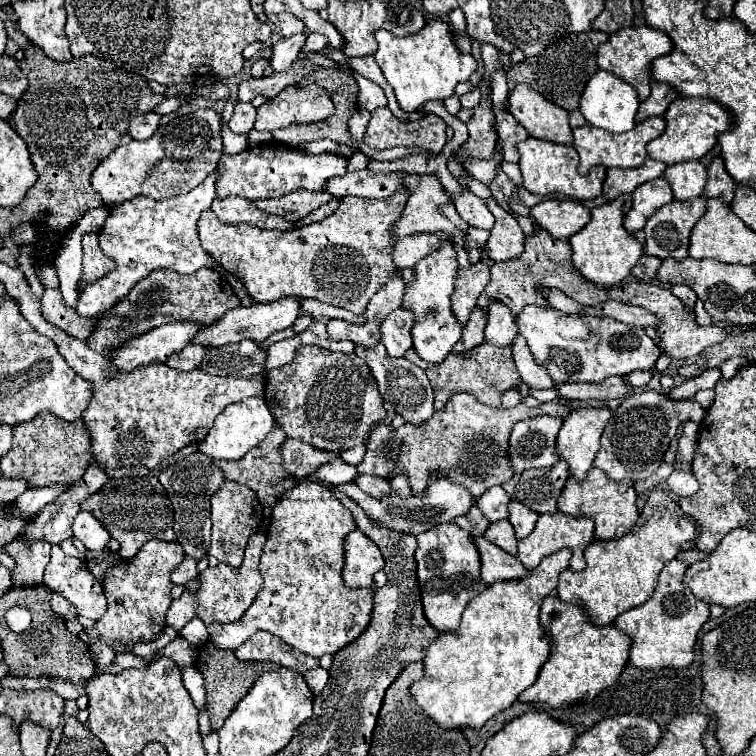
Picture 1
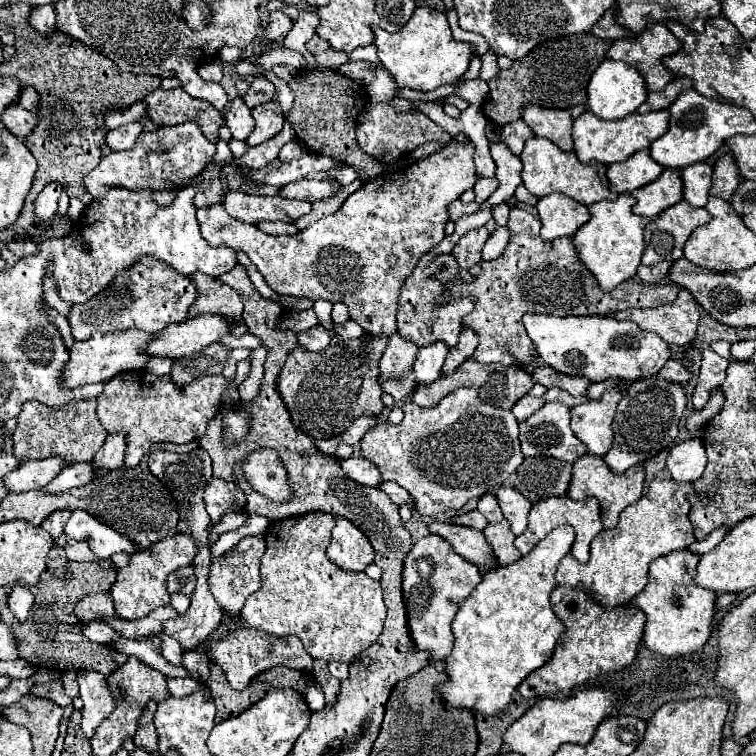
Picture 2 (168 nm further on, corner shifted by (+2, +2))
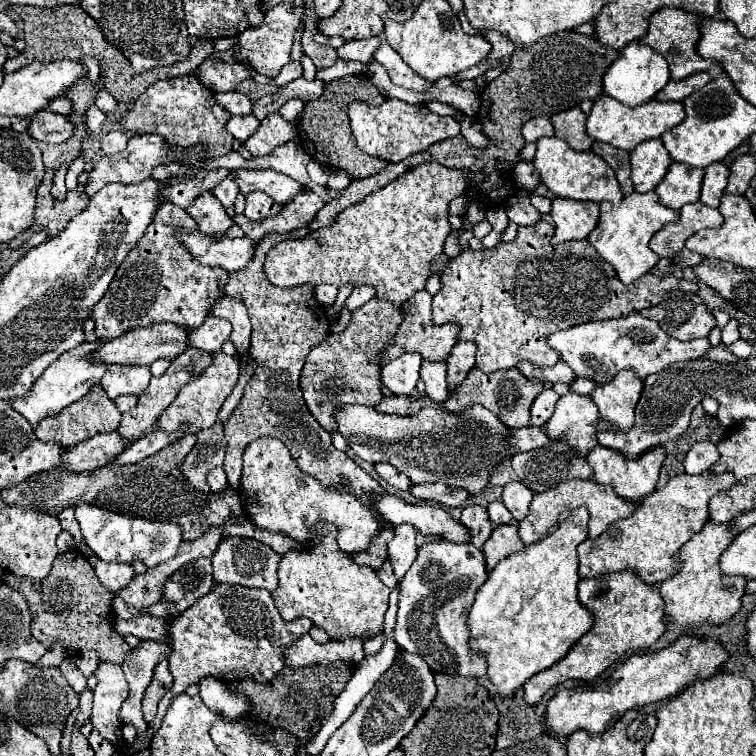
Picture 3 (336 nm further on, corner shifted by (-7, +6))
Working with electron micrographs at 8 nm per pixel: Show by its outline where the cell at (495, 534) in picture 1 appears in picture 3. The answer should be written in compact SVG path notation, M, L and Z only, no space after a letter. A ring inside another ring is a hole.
M507 524L507 526L495 526L491 538L487 540L485 548L483 548L483 554L485 554L485 566L487 566L487 572L493 570L493 566L513 554L513 552L521 552L525 550L525 546L521 544L521 538L517 534L517 528L515 524Z

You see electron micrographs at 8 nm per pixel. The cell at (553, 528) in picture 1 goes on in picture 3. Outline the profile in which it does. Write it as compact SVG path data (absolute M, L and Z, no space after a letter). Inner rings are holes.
M573 478L573 480L567 480L567 482L551 488L551 490L545 490L543 494L535 494L533 496L533 502L529 506L527 518L521 520L521 522L517 522L519 538L523 540L523 544L535 544L535 542L543 540L551 530L555 530L579 506L585 506L589 510L589 514L591 514L589 536L597 538L615 520L631 516L639 504L637 502L629 502L629 500L621 500L621 496L617 496L611 486L601 486L601 484L593 482L593 480Z

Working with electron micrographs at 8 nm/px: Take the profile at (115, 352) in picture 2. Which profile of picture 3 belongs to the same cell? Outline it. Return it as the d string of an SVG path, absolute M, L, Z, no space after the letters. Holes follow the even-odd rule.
M85 342L65 354L61 354L45 372L43 376L39 376L39 380L33 384L31 392L27 394L27 398L23 400L13 400L11 406L21 412L31 426L37 426L43 418L49 416L57 416L63 408L67 408L71 402L77 402L83 394L87 394L87 390L93 384L99 384L101 376L105 374L107 366L105 364L91 364L91 360L87 360L87 356L99 348L99 342Z

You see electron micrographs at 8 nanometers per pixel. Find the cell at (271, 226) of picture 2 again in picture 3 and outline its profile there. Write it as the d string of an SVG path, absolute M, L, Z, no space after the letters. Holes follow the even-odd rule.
M299 228L287 236L271 234L265 236L257 246L255 254L249 260L247 268L239 272L231 272L229 282L225 286L225 294L229 298L237 298L245 304L249 312L249 320L253 326L251 332L251 346L249 356L255 362L255 374L245 386L245 394L231 414L231 418L225 422L225 438L227 438L227 454L225 454L225 474L231 488L239 488L241 480L241 454L257 438L279 438L283 444L291 450L293 460L299 464L299 468L313 478L317 478L327 488L339 488L343 492L351 492L357 496L367 508L373 510L379 524L385 524L377 510L371 504L371 494L385 492L377 480L373 480L367 472L363 472L345 452L339 452L331 444L329 432L319 426L319 422L311 416L309 408L305 406L305 400L299 390L299 374L305 364L305 356L315 344L321 344L329 334L329 320L325 314L325 308L315 298L315 286L303 284L297 288L277 288L273 286L265 272L263 272L263 260L267 252L283 238L305 238L309 234L309 228Z

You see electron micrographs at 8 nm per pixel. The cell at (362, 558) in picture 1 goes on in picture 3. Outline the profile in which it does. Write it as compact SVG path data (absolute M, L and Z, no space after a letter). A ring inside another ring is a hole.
M259 438L243 452L243 476L239 486L239 498L245 516L261 530L279 532L291 536L297 542L315 538L315 526L319 522L333 524L337 528L337 544L343 552L353 554L369 546L371 538L379 532L379 524L371 508L363 506L355 496L333 488L323 488L313 476L299 470L291 458L287 446L275 438Z

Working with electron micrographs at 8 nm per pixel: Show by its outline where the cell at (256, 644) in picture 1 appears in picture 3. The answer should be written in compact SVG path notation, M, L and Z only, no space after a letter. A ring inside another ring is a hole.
M215 584L209 594L199 598L171 624L173 646L169 656L169 670L173 674L173 686L159 700L159 712L155 720L147 726L147 734L137 736L133 744L137 754L149 748L149 742L153 734L159 730L161 718L169 708L171 698L183 694L187 686L199 684L199 680L207 676L219 678L223 682L241 682L247 678L255 682L267 682L279 670L283 670L283 650L289 648L303 634L307 634L311 626L313 624L307 618L283 622L267 590Z

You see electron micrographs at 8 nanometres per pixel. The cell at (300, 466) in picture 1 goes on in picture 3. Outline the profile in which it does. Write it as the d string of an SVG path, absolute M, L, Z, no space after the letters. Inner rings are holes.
M391 396L391 398L383 398L375 408L377 408L379 412L383 412L383 414L409 416L409 414L411 414L411 398L409 398L409 396Z

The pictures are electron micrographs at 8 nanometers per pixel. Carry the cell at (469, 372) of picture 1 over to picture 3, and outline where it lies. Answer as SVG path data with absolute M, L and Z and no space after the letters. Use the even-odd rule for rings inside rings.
M473 368L467 374L465 382L459 388L455 388L455 392L449 392L449 398L443 402L443 408L449 412L465 412L473 404L481 404L481 406L487 406L495 416L499 416L499 420L503 420L503 424L507 424L507 428L521 428L521 426L529 424L531 404L541 394L541 390L543 390L541 382L527 380L515 368L497 370L491 374L485 374L479 368Z

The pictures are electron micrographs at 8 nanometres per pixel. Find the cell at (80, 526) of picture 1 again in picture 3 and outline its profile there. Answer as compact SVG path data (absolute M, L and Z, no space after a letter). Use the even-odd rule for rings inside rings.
M77 504L75 518L81 526L83 538L87 546L103 560L103 562L121 562L131 564L135 560L143 562L147 568L153 568L161 562L177 556L177 548L183 542L183 528L175 524L175 520L151 520L125 516L123 512L111 512L93 504Z

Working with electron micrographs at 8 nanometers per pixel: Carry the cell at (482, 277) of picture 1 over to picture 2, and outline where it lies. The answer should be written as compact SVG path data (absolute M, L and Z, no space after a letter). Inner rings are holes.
M452 254L438 256L428 268L414 268L414 272L406 278L400 292L400 308L398 308L398 332L406 338L416 342L418 346L426 346L430 342L442 340L448 346L458 344L458 334L462 330L462 318L474 308L474 298L450 298L444 305L438 305L437 301L444 297L444 290L458 282L460 266Z

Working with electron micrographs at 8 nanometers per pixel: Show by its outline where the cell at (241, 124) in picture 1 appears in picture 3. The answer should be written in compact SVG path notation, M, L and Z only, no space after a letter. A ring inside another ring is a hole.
M249 114L249 116L233 116L227 122L227 132L233 138L237 138L239 142L245 142L257 128L259 128L259 120L253 114Z

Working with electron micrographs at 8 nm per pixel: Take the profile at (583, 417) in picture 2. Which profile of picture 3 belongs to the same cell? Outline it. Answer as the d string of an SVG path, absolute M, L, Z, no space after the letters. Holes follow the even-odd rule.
M635 370L619 372L611 382L597 386L591 392L599 408L599 416L609 420L617 430L629 430L635 420L635 406L643 390L643 380L635 376Z

